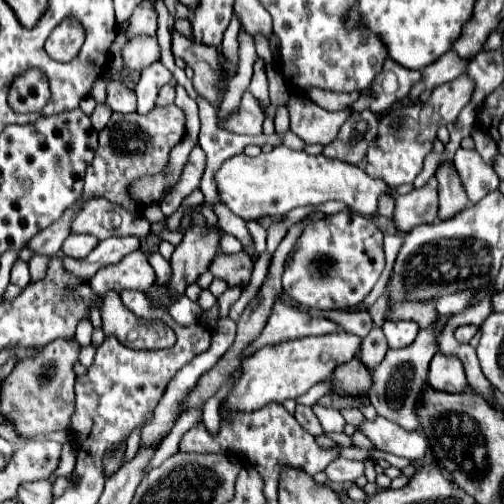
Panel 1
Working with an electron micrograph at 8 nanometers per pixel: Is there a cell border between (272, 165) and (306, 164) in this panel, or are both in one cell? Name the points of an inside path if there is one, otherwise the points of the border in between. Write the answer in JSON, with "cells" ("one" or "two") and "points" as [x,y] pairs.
{"cells":"one","points":[[289,170]]}

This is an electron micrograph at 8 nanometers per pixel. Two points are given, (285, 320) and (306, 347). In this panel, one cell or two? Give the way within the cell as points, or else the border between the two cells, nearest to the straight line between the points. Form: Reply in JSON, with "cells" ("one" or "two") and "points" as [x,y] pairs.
{"cells":"two","points":[[243,360],[257,353],[266,345],[277,345],[284,341],[305,336],[328,334],[329,332],[341,329]]}

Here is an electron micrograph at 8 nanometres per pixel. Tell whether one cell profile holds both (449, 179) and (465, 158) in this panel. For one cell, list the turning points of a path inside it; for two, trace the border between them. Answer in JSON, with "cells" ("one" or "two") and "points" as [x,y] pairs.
{"cells":"two","points":[[453,162],[453,164],[456,166],[456,171],[458,171],[458,173],[460,174],[460,179],[464,184],[466,195],[469,199],[469,204]]}

